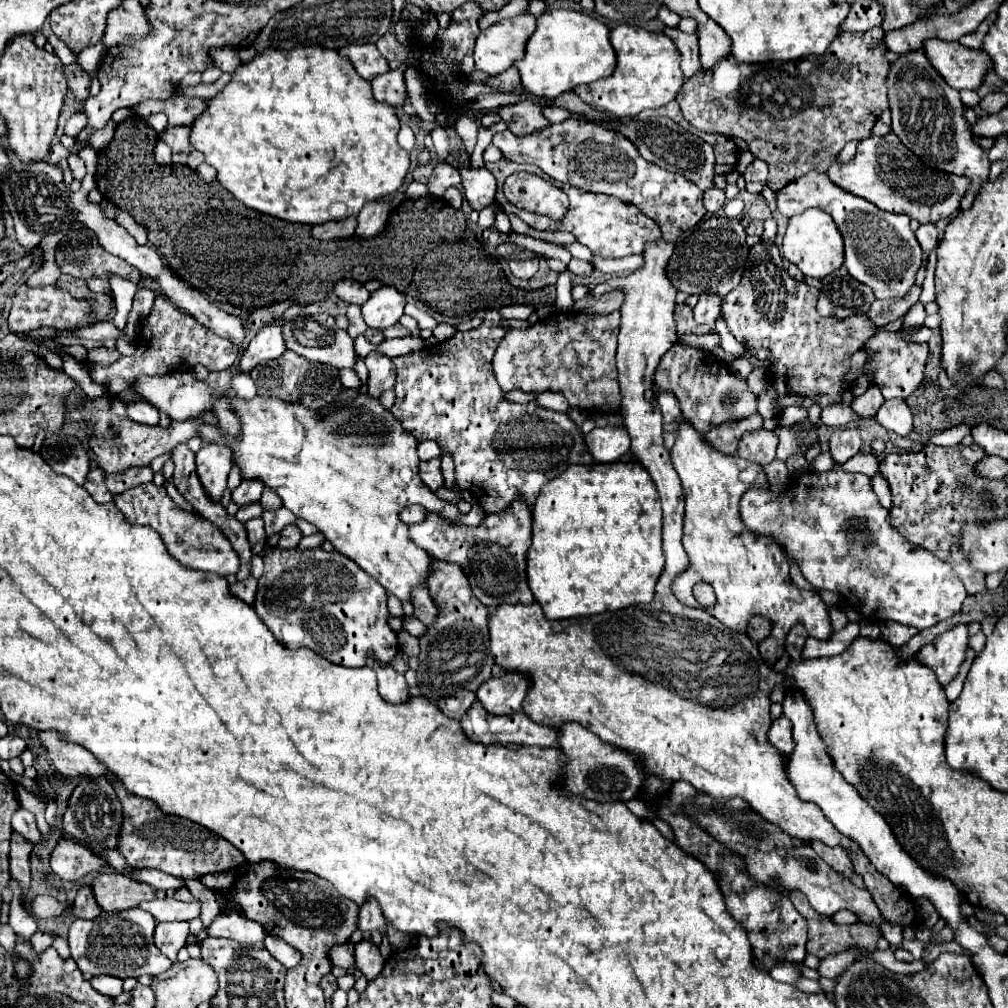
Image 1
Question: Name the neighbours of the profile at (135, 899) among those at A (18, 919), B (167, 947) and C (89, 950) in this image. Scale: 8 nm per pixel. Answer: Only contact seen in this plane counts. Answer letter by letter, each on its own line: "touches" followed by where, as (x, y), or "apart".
A: apart
B: apart
C: touches (119, 911)

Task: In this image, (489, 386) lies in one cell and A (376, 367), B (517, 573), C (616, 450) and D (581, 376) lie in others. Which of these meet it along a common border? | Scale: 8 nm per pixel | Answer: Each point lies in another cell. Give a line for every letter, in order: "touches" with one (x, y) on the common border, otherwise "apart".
A: touches (395, 371)
B: touches (511, 502)
C: touches (585, 449)
D: touches (492, 364)

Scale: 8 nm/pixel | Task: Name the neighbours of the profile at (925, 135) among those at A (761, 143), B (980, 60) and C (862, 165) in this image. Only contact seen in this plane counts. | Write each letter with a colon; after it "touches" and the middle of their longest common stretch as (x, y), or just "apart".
A: touches (886, 86)
B: touches (938, 71)
C: touches (935, 168)

